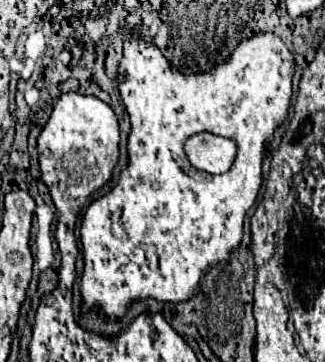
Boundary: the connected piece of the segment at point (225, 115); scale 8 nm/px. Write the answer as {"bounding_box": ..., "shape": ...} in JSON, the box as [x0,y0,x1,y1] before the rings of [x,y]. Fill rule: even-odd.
{"bounding_box":[81,33,293,319],"shape":[[[123,33],[125,49],[119,65],[119,93],[131,117],[129,165],[109,195],[93,201],[81,223],[81,245],[85,269],[81,277],[83,309],[101,305],[103,311],[117,319],[135,299],[153,297],[157,301],[187,301],[203,271],[219,261],[229,259],[229,251],[239,247],[243,237],[243,219],[261,189],[263,149],[273,139],[273,129],[287,119],[291,103],[293,55],[285,43],[273,35],[257,35],[239,43],[229,61],[213,71],[193,75],[173,71],[159,47],[151,43],[131,43],[131,33]],[[199,131],[211,131],[237,141],[237,159],[223,175],[209,175],[189,165],[181,145]]]}

